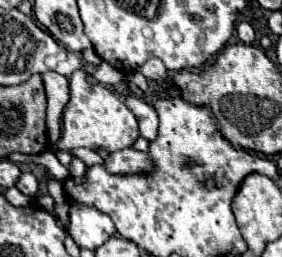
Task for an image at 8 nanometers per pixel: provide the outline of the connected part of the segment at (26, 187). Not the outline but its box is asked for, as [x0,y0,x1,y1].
[17,172,39,196]

